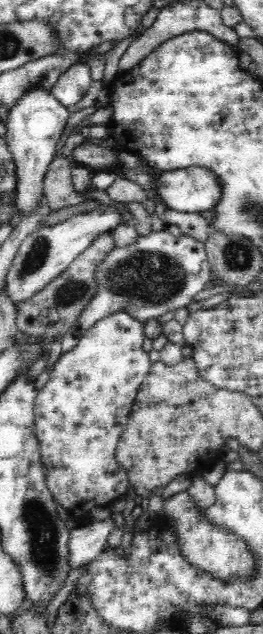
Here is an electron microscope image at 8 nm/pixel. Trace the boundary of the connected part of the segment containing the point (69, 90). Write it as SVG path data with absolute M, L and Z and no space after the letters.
M78 62L58 77L52 94L60 105L68 110L76 110L76 105L89 90L91 81L93 78L90 76L88 64Z

